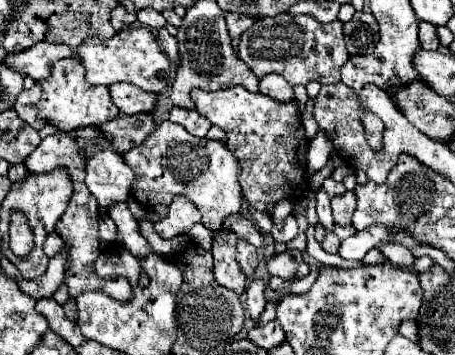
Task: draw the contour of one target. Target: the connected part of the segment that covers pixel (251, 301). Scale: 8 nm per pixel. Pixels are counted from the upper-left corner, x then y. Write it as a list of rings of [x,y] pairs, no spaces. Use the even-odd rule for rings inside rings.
[[[251,281],[249,287],[247,287],[247,293],[245,293],[247,295],[245,309],[247,309],[247,313],[249,313],[249,317],[255,325],[259,323],[259,317],[265,309],[265,303],[267,303],[265,295],[263,295],[263,289],[265,289],[265,285],[261,281]]]

